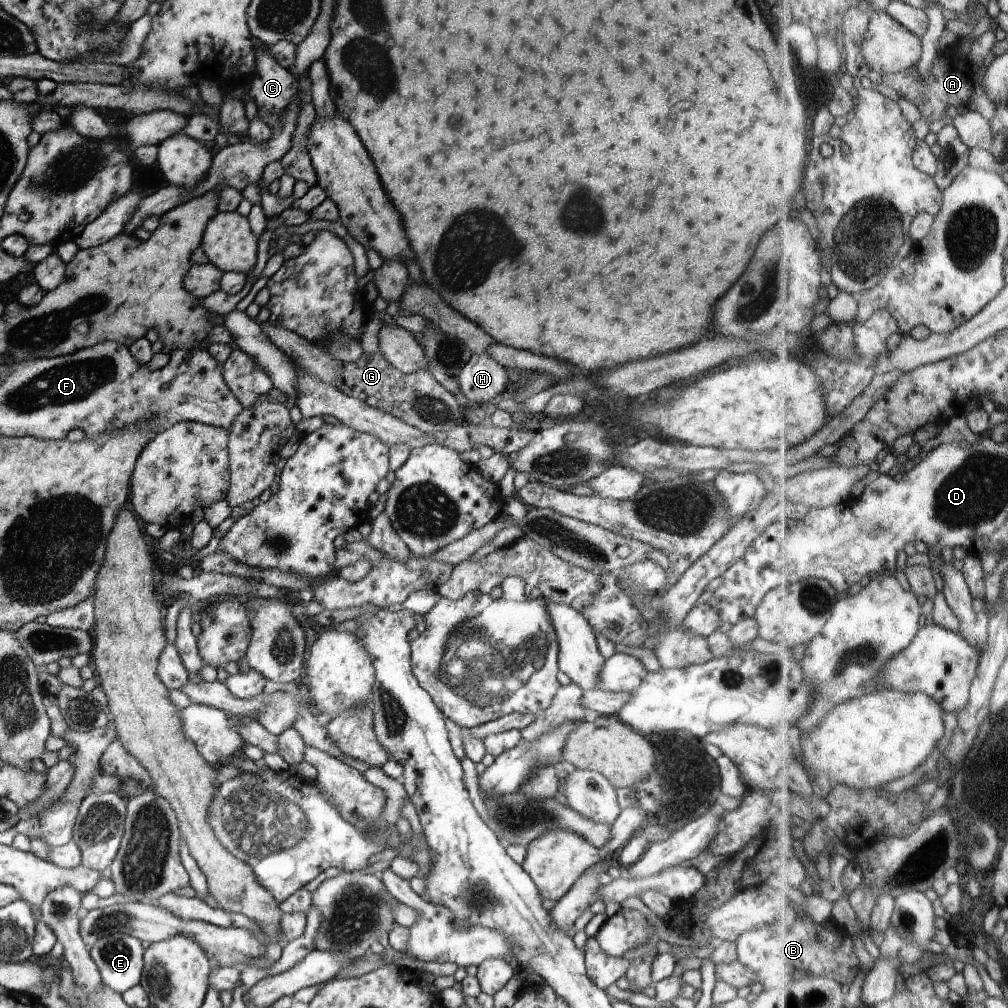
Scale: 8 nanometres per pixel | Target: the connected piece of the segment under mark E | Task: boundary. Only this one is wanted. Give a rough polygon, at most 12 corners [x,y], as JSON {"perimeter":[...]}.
{"perimeter":[[104,935],[90,950],[103,984],[140,985],[141,940]]}

